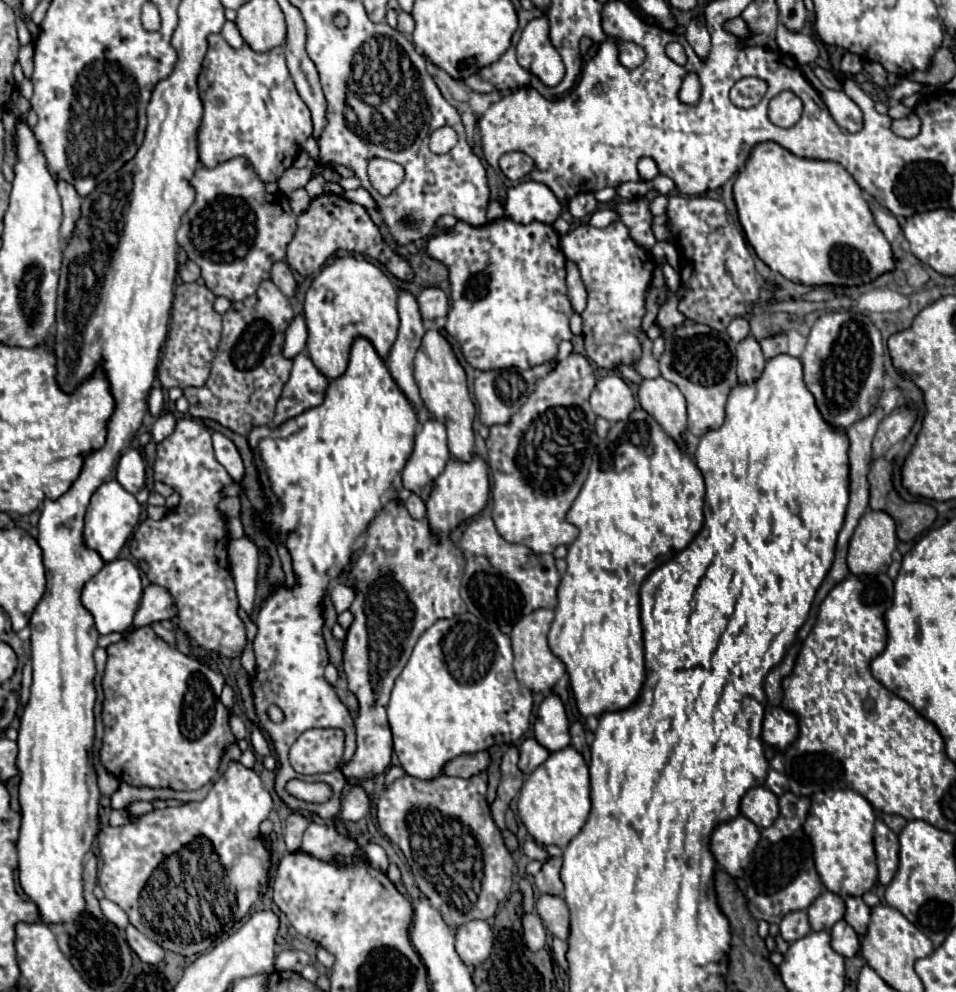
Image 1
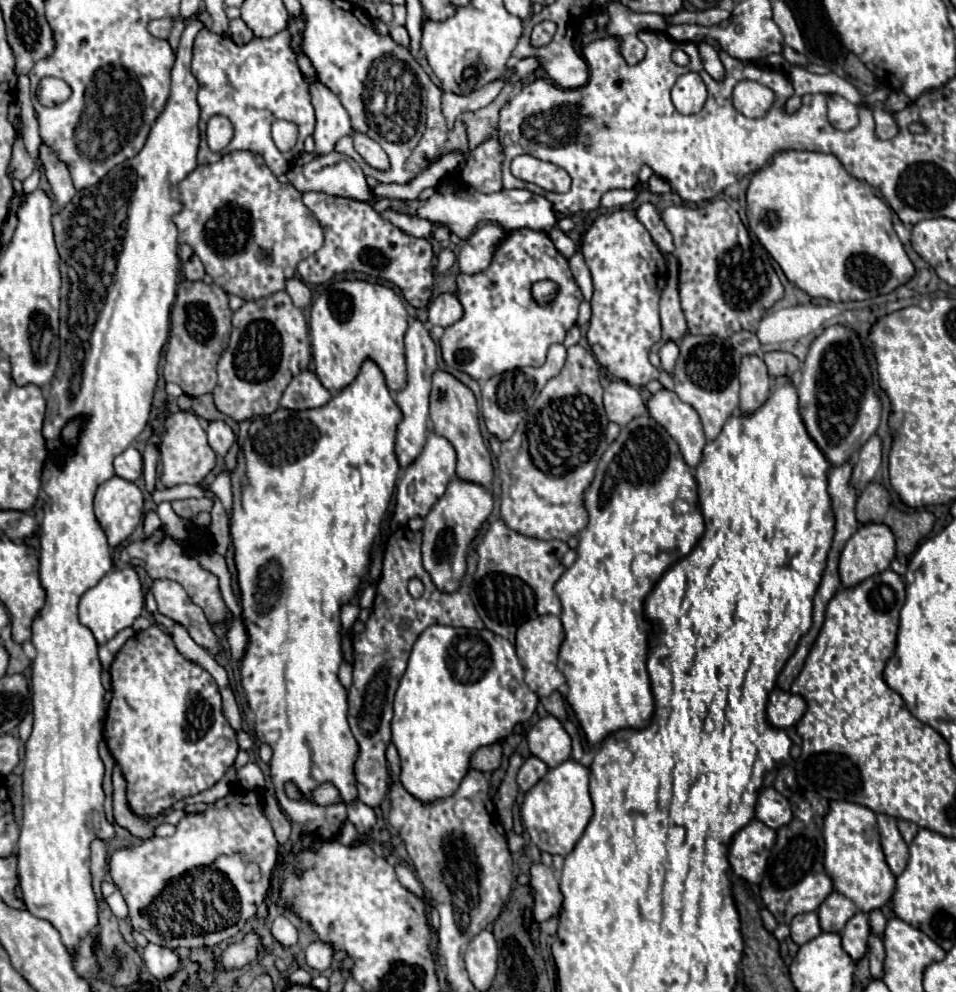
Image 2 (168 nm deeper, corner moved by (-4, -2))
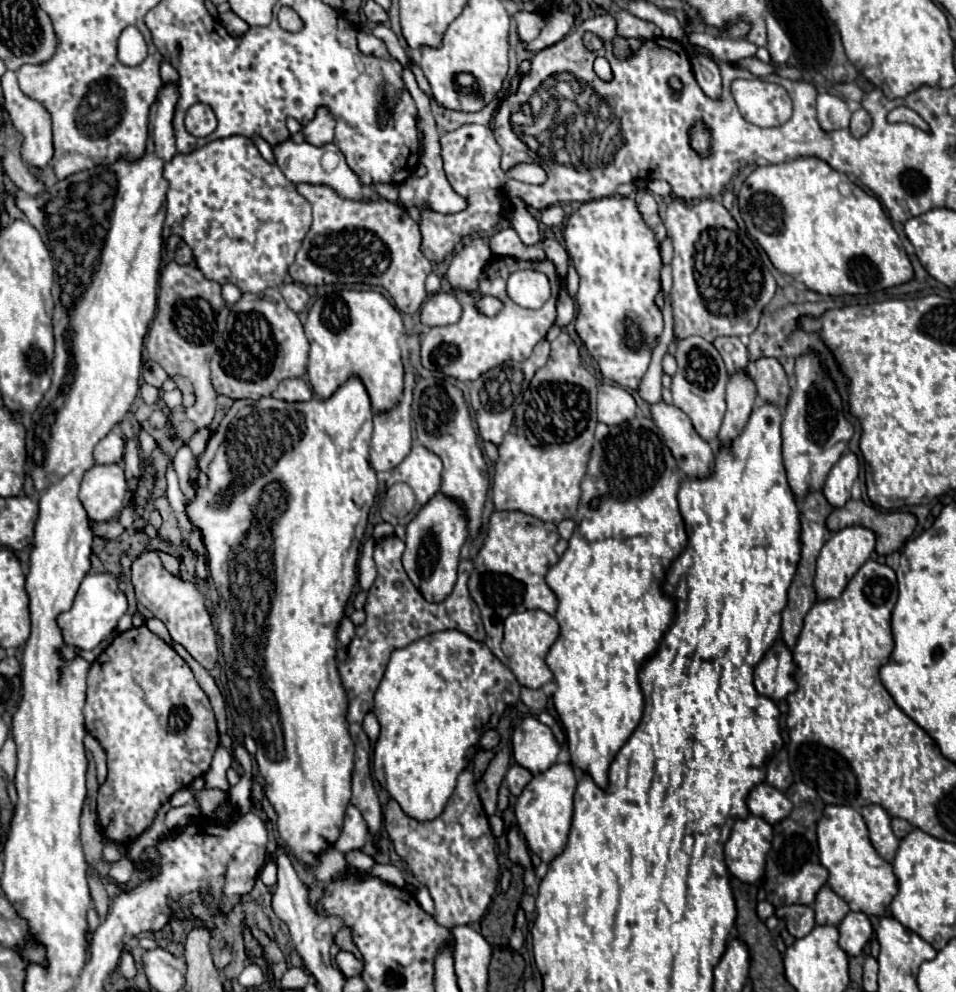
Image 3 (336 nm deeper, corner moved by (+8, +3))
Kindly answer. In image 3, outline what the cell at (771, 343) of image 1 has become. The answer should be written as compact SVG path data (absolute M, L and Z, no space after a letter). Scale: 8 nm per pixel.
M759 357L755 361L755 375L753 375L757 395L763 401L775 403L781 409L789 399L789 379L783 365L775 357Z

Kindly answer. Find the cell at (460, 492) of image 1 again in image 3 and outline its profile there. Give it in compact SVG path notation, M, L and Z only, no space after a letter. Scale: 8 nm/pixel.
M437 493L421 511L417 517L407 525L407 539L405 539L405 553L403 553L403 567L413 581L413 585L419 589L419 593L431 601L439 603L443 601L457 581L457 565L459 565L459 551L463 543L469 537L469 521L465 507L445 495Z

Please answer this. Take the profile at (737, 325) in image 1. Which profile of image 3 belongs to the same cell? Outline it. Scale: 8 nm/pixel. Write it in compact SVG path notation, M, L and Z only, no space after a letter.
M717 337L713 341L713 345L721 353L721 357L723 357L729 373L735 373L735 371L747 367L747 363L749 363L747 347L741 343L739 337Z

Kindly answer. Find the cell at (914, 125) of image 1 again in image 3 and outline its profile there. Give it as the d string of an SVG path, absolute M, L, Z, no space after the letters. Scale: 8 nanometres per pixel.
M861 107L861 109L857 109L855 113L853 113L853 117L851 117L851 125L849 125L849 129L851 129L851 133L853 133L853 137L863 137L869 129L871 129L871 125L873 125L873 121L871 121L871 115Z

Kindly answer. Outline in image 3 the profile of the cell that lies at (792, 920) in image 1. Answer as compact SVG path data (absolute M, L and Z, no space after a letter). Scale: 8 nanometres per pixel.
M789 905L789 907L781 907L777 909L777 917L785 919L787 931L793 937L805 937L813 927L815 927L815 919L813 919L813 909L807 905Z

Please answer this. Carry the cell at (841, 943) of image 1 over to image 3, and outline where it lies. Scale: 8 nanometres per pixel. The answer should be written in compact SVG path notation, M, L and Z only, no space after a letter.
M847 913L845 919L839 923L839 947L847 955L861 955L865 945L873 933L871 921L865 913Z

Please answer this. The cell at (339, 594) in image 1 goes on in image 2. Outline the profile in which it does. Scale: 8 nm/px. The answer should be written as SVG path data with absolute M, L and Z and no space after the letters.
M345 604L343 606L343 610L341 610L341 622L343 622L343 628L347 632L351 632L357 616L359 616L359 606L357 604Z

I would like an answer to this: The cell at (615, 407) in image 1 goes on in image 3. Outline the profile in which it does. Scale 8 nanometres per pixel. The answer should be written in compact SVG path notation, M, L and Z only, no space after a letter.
M611 383L599 385L597 417L601 423L613 427L617 423L633 419L635 411L637 411L635 399L627 389L623 389L619 385L611 385Z

